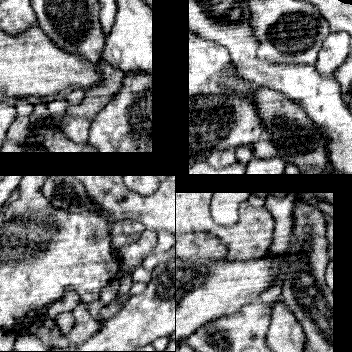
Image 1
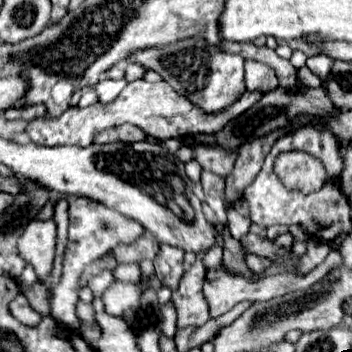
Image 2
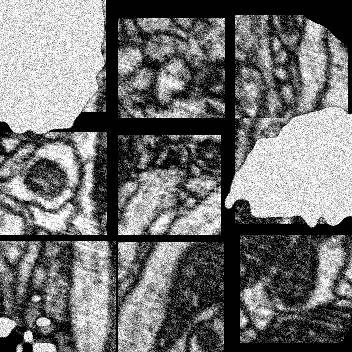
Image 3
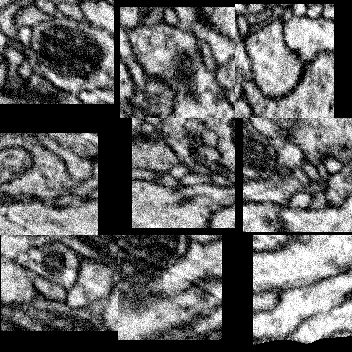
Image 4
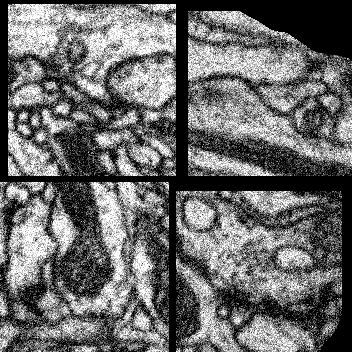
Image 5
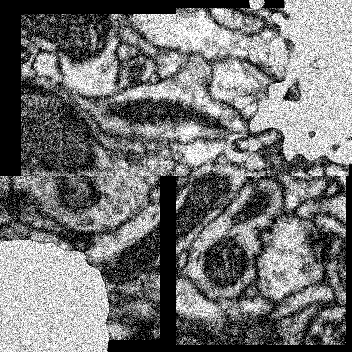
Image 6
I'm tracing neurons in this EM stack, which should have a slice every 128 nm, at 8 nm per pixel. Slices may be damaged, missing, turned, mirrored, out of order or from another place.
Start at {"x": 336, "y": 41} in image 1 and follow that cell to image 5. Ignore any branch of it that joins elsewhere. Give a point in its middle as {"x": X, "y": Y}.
{"x": 284, "y": 97}

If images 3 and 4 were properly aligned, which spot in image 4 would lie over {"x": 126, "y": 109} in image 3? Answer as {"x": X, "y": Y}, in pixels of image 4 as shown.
{"x": 196, "y": 82}

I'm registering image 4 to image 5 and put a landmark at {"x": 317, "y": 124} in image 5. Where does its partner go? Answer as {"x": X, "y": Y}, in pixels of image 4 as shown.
{"x": 53, "y": 255}

